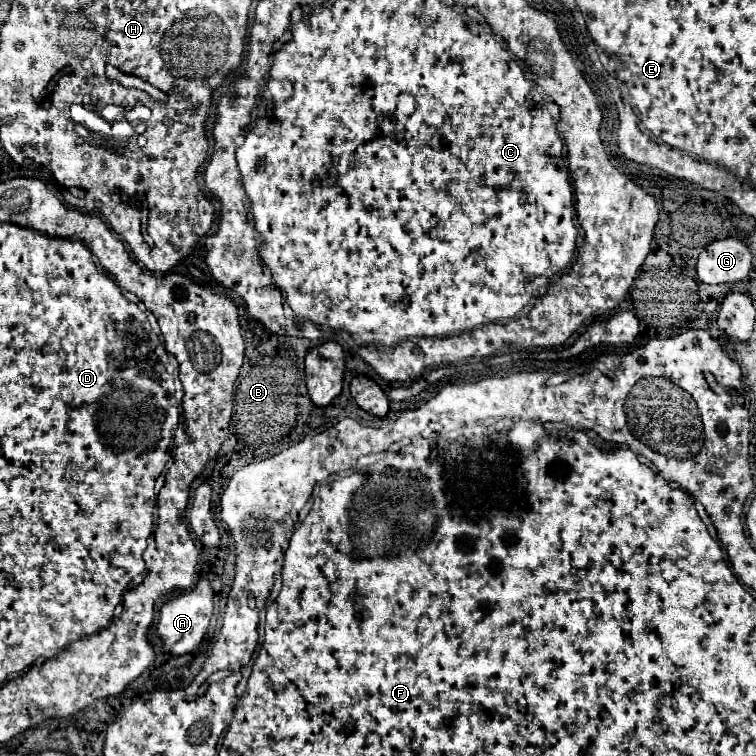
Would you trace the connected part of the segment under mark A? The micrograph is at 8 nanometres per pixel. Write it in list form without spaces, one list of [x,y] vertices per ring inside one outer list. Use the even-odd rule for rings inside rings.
[[[202,578],[194,590],[188,590],[184,594],[180,594],[178,598],[166,602],[162,608],[160,608],[160,614],[158,614],[158,624],[156,624],[156,634],[158,638],[162,640],[164,648],[168,654],[172,656],[184,656],[184,654],[190,654],[194,652],[204,634],[206,634],[206,628],[210,624],[210,616],[212,616],[212,600],[210,600],[210,582],[206,578]]]

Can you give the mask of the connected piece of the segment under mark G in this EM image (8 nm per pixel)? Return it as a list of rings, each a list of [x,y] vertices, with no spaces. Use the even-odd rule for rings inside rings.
[[[724,238],[708,244],[696,262],[696,274],[704,284],[728,284],[748,276],[752,254],[738,238]]]

